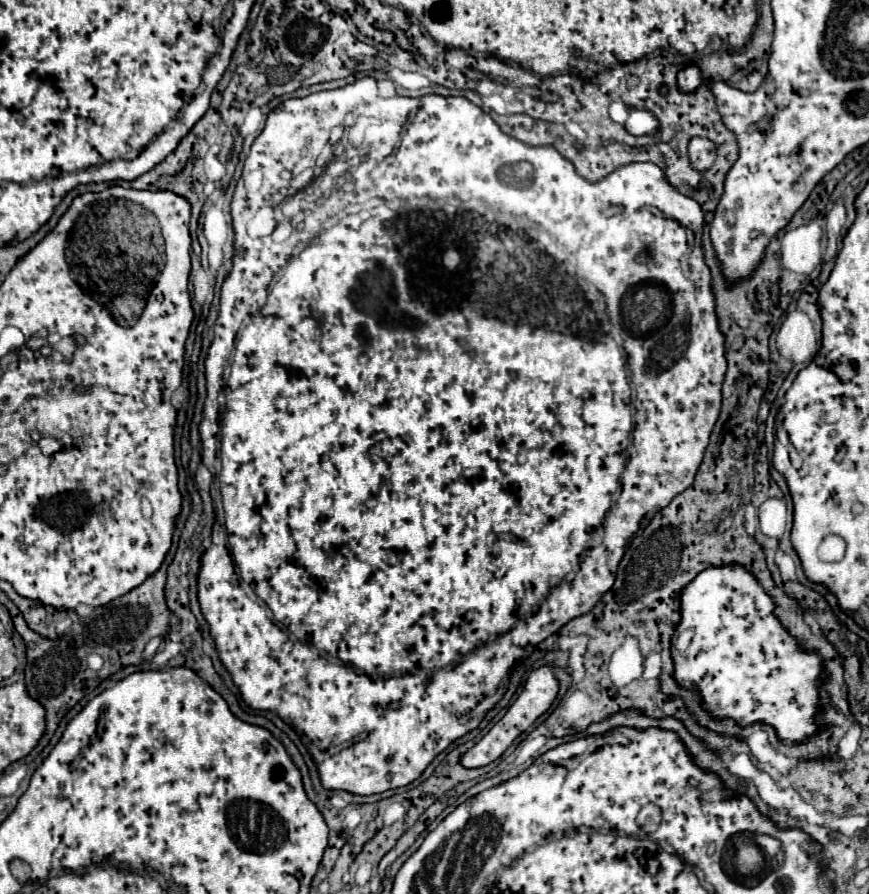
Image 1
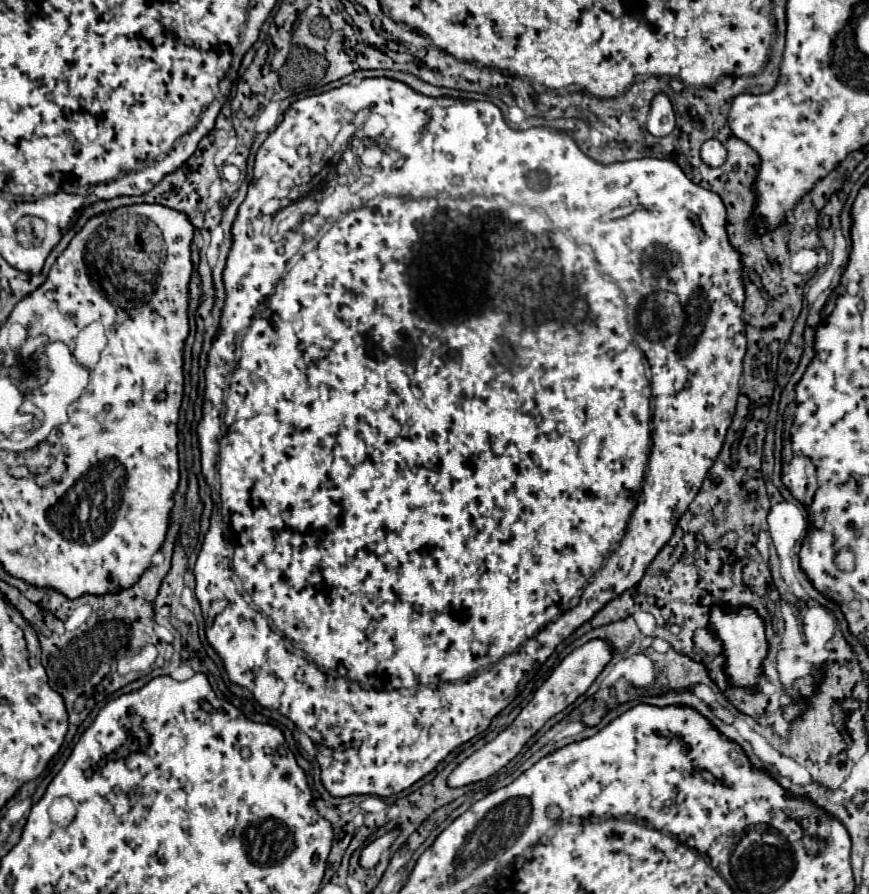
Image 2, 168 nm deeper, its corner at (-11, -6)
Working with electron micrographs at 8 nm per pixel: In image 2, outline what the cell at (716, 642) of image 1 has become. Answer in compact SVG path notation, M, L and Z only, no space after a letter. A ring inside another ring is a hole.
M712 607L710 613L710 631L718 635L718 639L724 643L724 655L728 659L726 675L728 681L736 687L754 687L762 681L762 661L768 653L768 643L764 635L764 621L756 615L754 609L742 607L736 613L724 613L722 607Z

